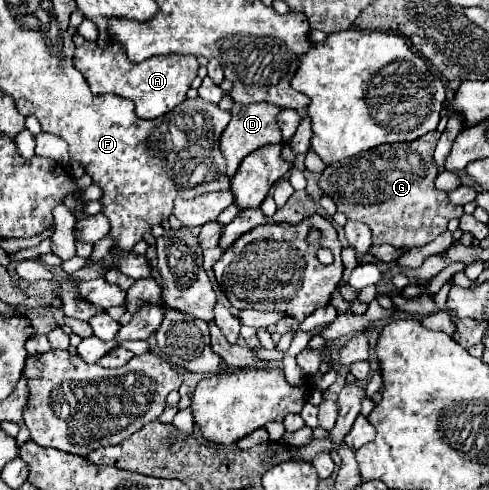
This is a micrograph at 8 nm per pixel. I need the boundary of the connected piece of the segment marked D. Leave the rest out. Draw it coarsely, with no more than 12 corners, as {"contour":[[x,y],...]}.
{"contour":[[268,102],[232,106],[220,148],[230,176],[242,158],[282,142]]}

